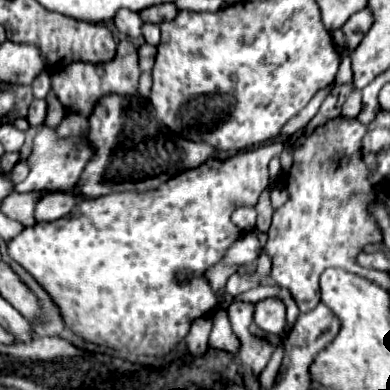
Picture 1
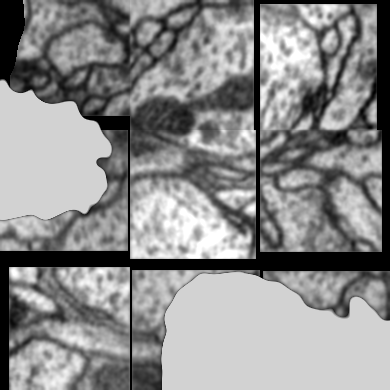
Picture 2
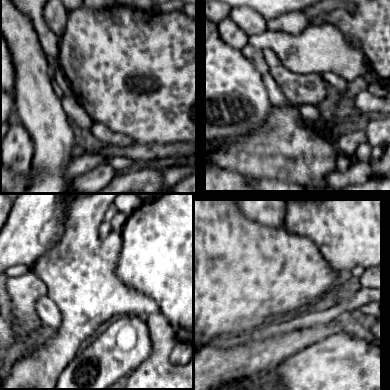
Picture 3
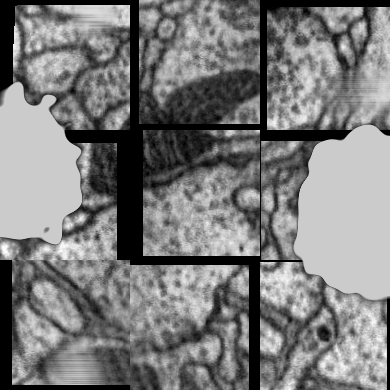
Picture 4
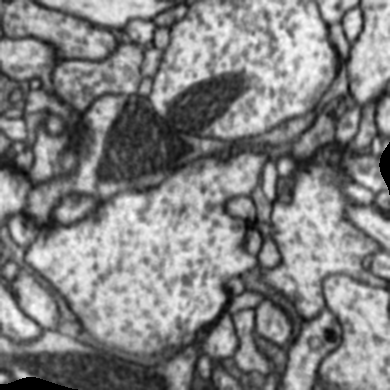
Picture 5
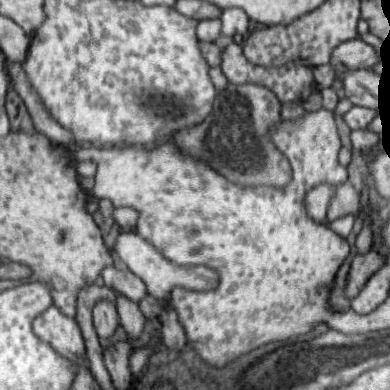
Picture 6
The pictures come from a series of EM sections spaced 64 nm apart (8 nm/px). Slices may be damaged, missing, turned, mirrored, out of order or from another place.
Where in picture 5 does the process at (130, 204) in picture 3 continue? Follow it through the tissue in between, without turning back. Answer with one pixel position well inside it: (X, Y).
(271, 175)

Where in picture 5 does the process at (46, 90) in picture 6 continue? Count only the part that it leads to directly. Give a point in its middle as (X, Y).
(234, 65)

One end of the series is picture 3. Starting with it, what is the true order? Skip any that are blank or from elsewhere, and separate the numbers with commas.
3, 2, 4, 5, 1, 6

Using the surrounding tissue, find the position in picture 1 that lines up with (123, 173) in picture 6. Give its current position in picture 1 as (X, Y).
(245, 173)

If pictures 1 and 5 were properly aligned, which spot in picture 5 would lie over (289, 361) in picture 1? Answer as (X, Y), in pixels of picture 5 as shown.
(295, 366)

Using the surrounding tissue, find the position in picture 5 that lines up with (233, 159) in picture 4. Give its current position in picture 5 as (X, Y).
(221, 160)

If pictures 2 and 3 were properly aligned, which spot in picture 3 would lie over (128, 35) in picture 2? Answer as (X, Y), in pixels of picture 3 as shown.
(288, 37)

